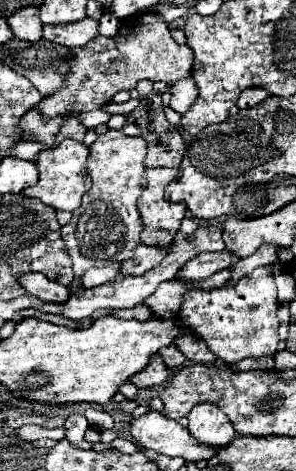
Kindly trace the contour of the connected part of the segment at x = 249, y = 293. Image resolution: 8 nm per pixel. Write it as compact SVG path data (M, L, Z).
M258 267L252 273L244 275L236 285L226 283L224 287L218 289L186 289L178 319L188 323L188 327L200 335L208 347L214 351L216 357L224 359L226 363L234 365L246 357L264 357L264 355L274 355L276 345L278 345L278 295L276 295L276 283L274 283L274 273L270 267Z

